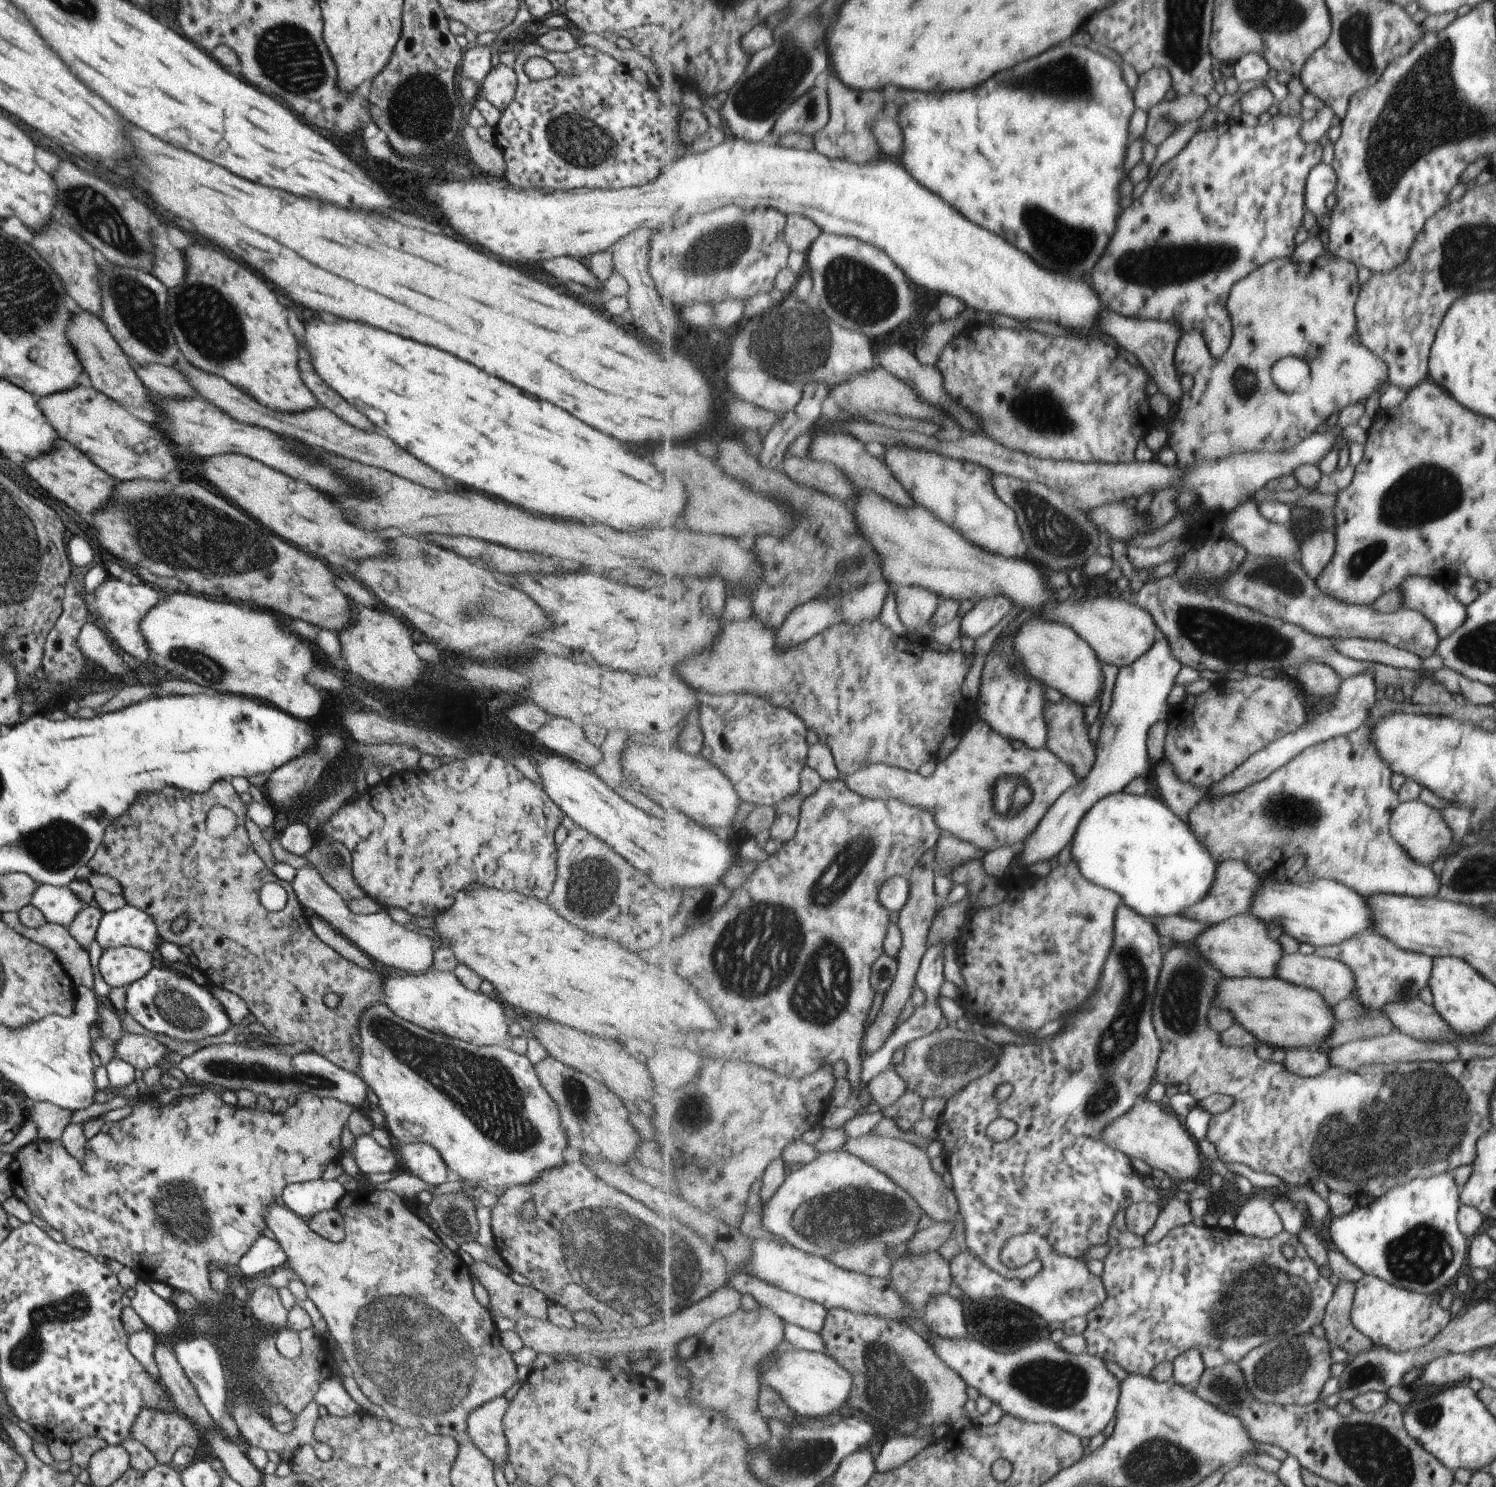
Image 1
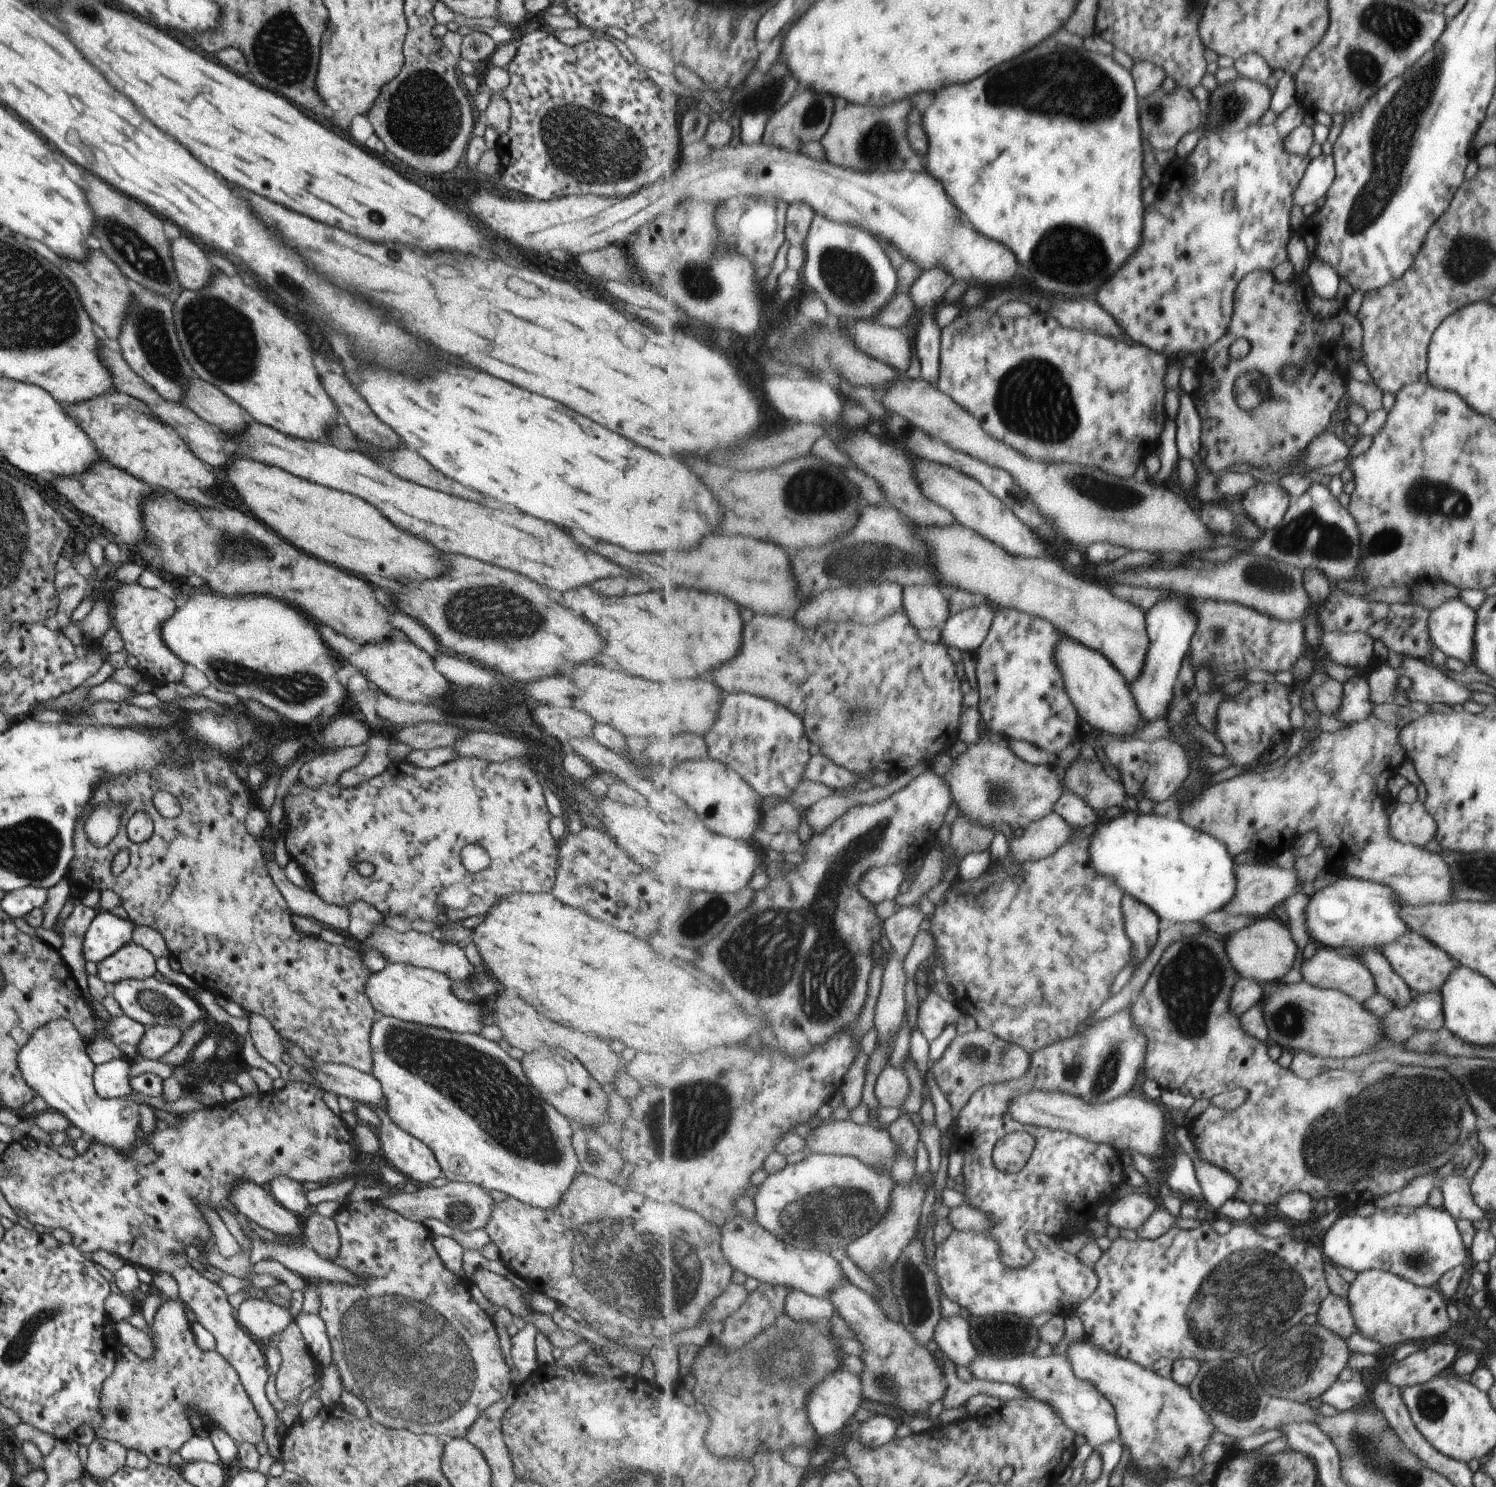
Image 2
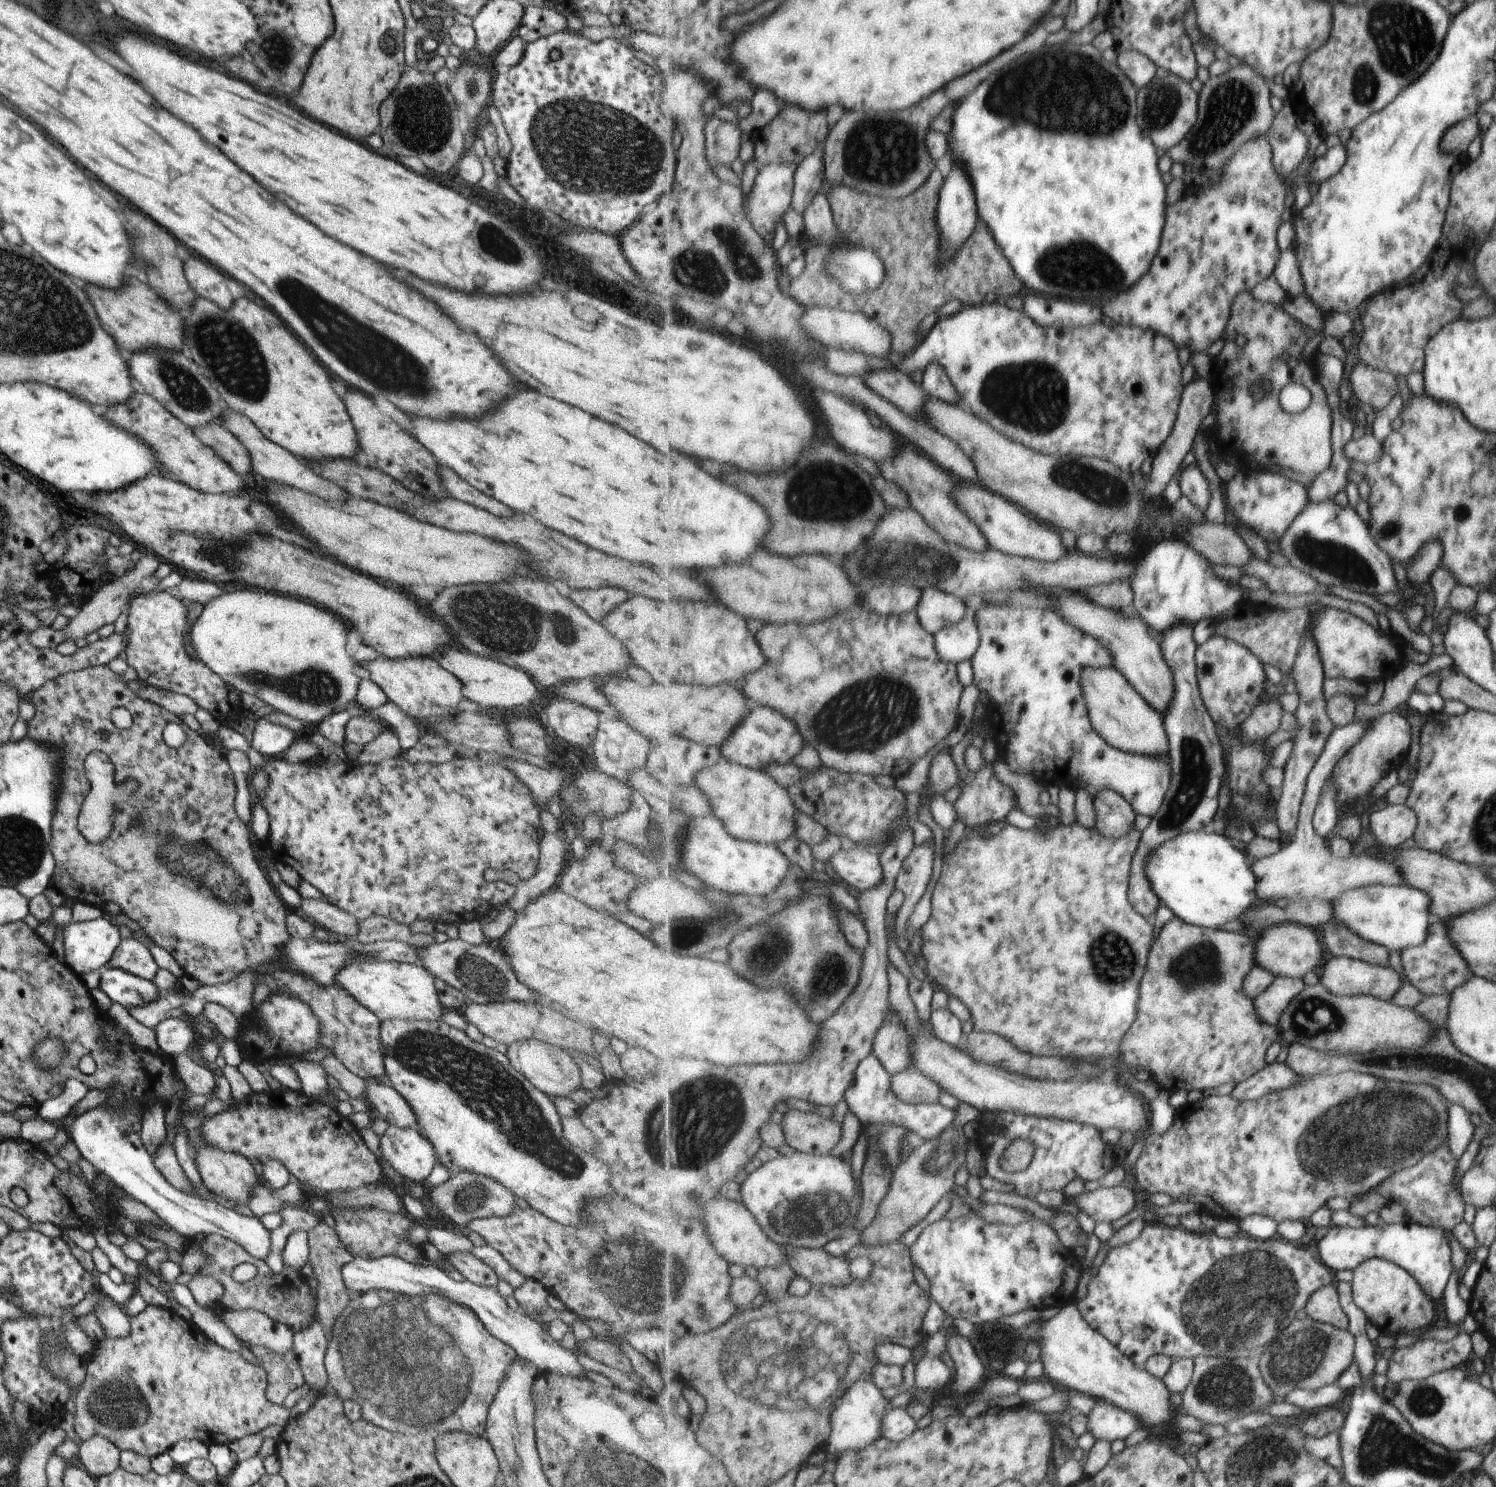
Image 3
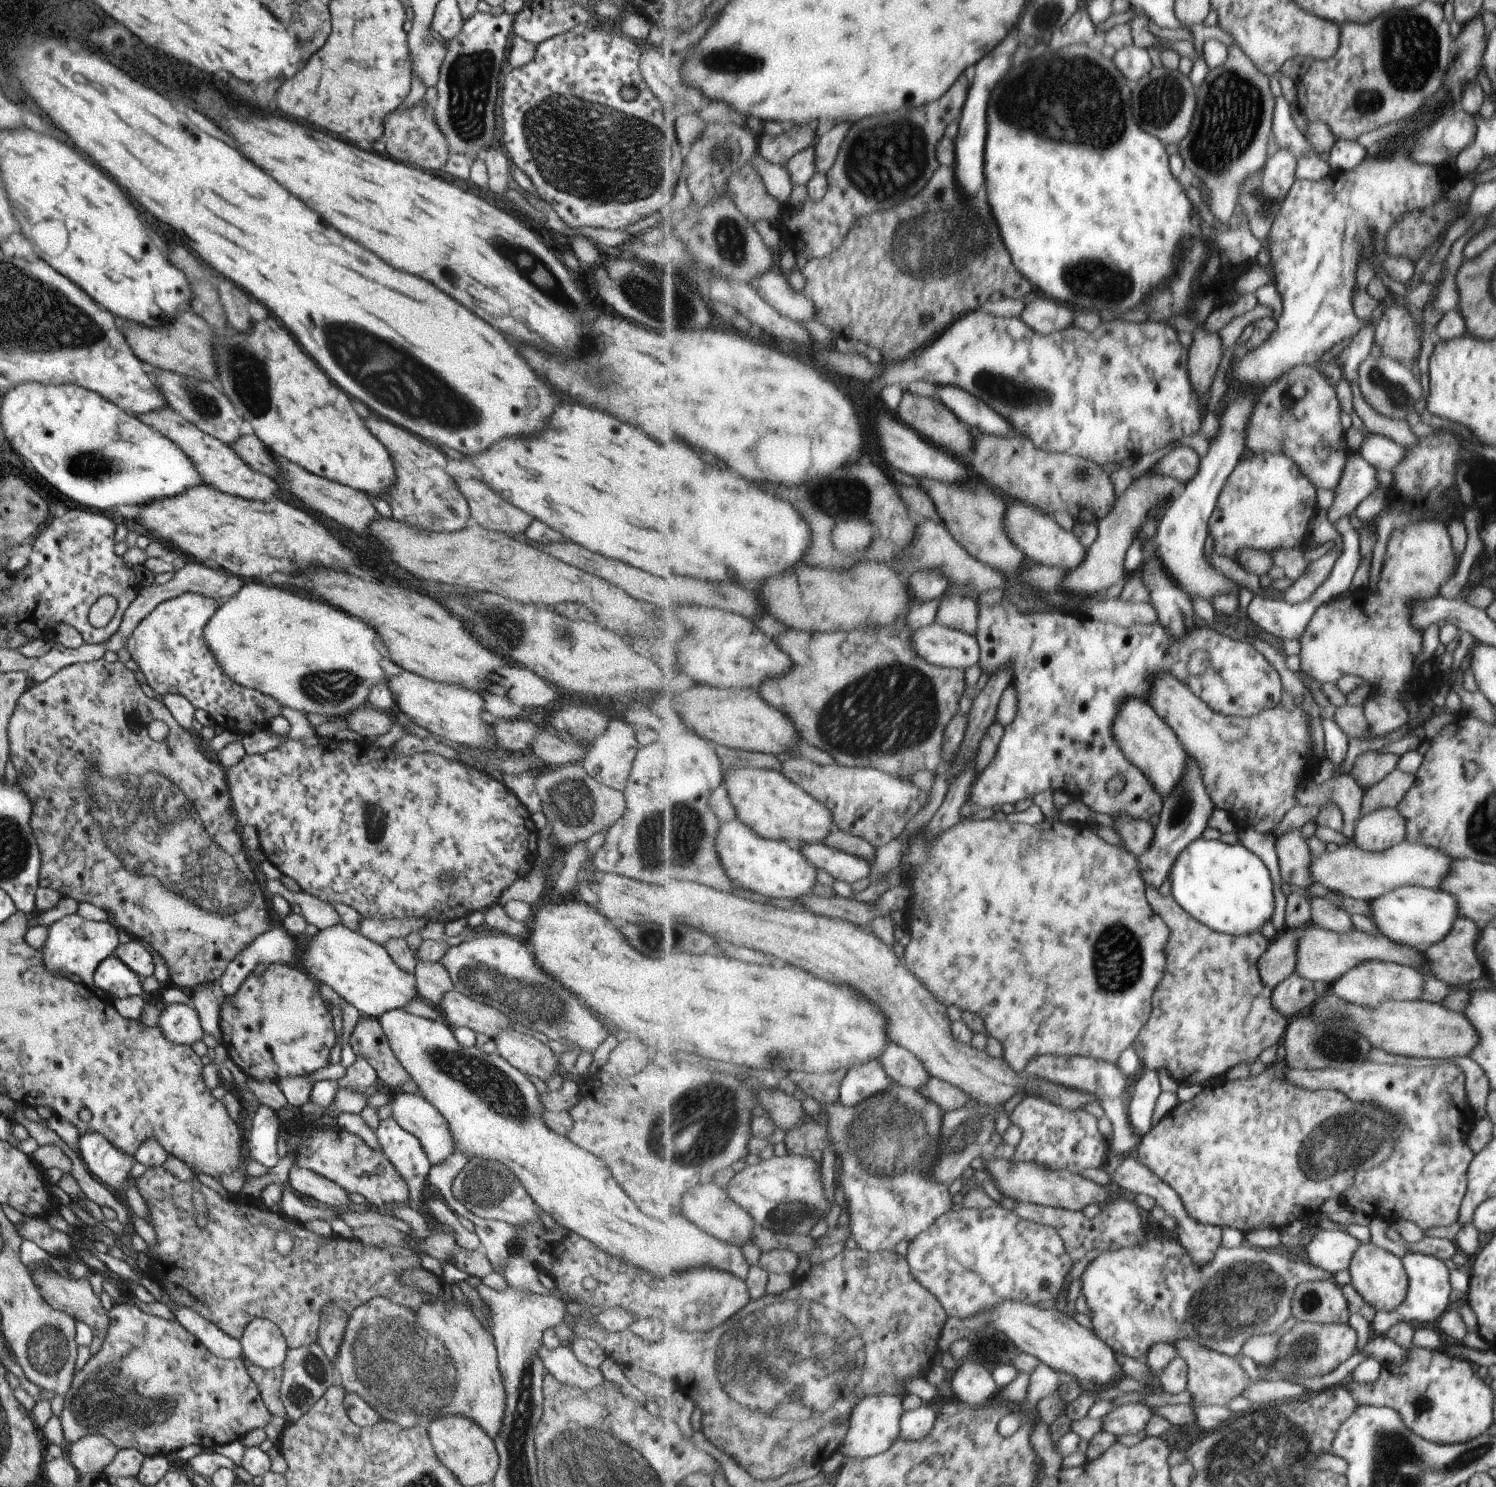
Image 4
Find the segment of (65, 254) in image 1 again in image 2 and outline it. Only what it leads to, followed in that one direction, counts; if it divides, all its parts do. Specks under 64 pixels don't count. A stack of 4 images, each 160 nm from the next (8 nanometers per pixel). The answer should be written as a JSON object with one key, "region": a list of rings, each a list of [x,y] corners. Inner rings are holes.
{"region":[[[100,250],[88,252],[88,260],[84,260],[84,262],[64,260],[62,258],[60,270],[76,286],[79,298],[82,300],[82,306],[88,312],[88,316],[92,318],[92,322],[96,322],[98,326],[101,326],[110,340],[116,340],[120,329],[123,327],[123,320],[134,287],[133,283]]]}

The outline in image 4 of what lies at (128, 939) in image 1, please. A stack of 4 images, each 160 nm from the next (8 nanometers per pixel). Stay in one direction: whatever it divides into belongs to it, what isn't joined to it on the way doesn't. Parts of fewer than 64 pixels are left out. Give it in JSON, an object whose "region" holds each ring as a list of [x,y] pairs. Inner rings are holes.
{"region":[[[77,914],[64,916],[48,926],[48,938],[40,950],[44,970],[56,974],[60,979],[75,976],[89,990],[92,989],[93,975],[98,964],[113,955],[119,946],[120,929],[111,921],[88,921]]]}

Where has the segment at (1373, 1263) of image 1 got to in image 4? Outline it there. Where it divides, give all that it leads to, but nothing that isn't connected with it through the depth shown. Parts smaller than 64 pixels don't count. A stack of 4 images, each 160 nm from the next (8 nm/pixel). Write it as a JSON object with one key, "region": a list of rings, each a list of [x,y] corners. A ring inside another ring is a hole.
{"region":[[[1320,1229],[1306,1247],[1306,1252],[1312,1264],[1332,1272],[1335,1276],[1351,1267],[1351,1260],[1359,1251],[1360,1244],[1354,1236],[1350,1236],[1344,1230]],[[1408,1252],[1402,1260],[1410,1276],[1410,1290],[1407,1292],[1407,1299],[1400,1304],[1399,1308],[1394,1308],[1390,1312],[1380,1310],[1369,1319],[1375,1335],[1385,1335],[1398,1322],[1410,1323],[1415,1320],[1422,1324],[1430,1324],[1430,1322],[1442,1318],[1442,1312],[1450,1306],[1450,1294],[1454,1294],[1454,1290],[1450,1290],[1450,1274],[1448,1274],[1448,1268],[1442,1262],[1442,1258],[1426,1256],[1422,1252]]]}

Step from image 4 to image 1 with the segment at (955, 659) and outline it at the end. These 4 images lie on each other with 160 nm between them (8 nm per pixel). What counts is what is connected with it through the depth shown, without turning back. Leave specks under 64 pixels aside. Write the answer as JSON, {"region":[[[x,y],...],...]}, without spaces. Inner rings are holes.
{"region":[[[994,596],[976,603],[975,607],[962,618],[962,636],[976,642],[979,637],[988,634],[1000,624],[1014,607],[1014,602],[1006,596],[1004,598]]]}

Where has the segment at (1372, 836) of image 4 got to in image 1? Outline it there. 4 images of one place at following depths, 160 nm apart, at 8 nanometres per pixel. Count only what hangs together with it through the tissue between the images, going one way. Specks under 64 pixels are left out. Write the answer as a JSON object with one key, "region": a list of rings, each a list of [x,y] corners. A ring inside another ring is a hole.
{"region":[[[1419,799],[1400,804],[1391,821],[1391,834],[1396,842],[1403,846],[1408,853],[1420,864],[1432,864],[1438,856],[1446,856],[1451,842],[1451,830],[1440,814],[1440,810],[1428,806]]]}

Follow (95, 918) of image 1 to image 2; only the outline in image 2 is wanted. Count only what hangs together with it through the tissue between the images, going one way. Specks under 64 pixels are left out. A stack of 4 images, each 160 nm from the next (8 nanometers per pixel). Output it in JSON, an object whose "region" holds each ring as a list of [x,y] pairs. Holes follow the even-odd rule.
{"region":[[[77,899],[74,910],[72,910],[68,918],[63,920],[59,938],[61,943],[58,945],[58,949],[65,963],[71,968],[84,998],[86,1001],[90,1000],[92,1002],[96,1010],[96,1016],[107,1023],[111,1017],[110,1013],[102,1006],[101,1002],[99,1003],[91,996],[87,983],[88,975],[84,967],[87,962],[83,953],[84,935],[98,911],[97,907],[85,906]]]}

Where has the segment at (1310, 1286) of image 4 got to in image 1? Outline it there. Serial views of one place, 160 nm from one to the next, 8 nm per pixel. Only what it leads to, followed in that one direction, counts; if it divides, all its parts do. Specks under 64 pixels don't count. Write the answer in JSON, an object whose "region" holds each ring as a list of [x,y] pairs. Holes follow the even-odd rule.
{"region":[[[1339,1280],[1335,1295],[1328,1304],[1327,1316],[1323,1323],[1327,1338],[1351,1356],[1371,1351],[1374,1347],[1370,1338],[1360,1333],[1351,1322],[1351,1309],[1354,1307],[1356,1286],[1354,1282]]]}

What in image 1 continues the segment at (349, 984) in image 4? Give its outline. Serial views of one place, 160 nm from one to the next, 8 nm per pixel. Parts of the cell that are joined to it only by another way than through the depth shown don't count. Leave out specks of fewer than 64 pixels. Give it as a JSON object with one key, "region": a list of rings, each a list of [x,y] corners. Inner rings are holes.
{"region":[[[433,970],[421,974],[403,972],[402,976],[392,976],[383,981],[382,992],[384,992],[383,1003],[388,1006],[390,1012],[399,1018],[414,1024],[415,1026],[436,1032],[449,1038],[459,1039],[463,1042],[476,1044],[476,1046],[506,1046],[510,1045],[510,1034],[508,1034],[509,1018],[500,1002],[494,996],[486,995],[479,991],[472,992],[465,988],[456,977],[455,970],[442,972]]]}

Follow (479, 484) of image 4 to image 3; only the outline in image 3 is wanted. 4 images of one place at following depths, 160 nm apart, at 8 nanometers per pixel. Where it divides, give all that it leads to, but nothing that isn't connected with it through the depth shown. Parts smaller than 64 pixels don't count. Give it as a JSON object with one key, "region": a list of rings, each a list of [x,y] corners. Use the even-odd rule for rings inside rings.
{"region":[[[440,466],[438,468],[439,478],[443,482],[445,490],[456,500],[471,504],[472,506],[488,510],[496,516],[512,516],[512,510],[504,504],[500,504],[494,498],[488,498],[486,494],[478,492],[476,488],[472,488],[468,482],[464,482],[458,474],[454,474],[450,468]],[[450,476],[450,478],[448,478]]]}

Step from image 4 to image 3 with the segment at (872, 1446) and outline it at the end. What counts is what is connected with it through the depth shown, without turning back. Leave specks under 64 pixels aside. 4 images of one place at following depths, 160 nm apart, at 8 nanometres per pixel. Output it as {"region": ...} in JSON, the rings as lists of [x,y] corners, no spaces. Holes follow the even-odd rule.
{"region":[[[859,1380],[850,1391],[837,1400],[831,1410],[832,1434],[828,1442],[827,1456],[846,1454],[872,1446],[883,1436],[883,1422],[891,1410],[890,1400],[882,1394],[882,1389],[874,1382]]]}

